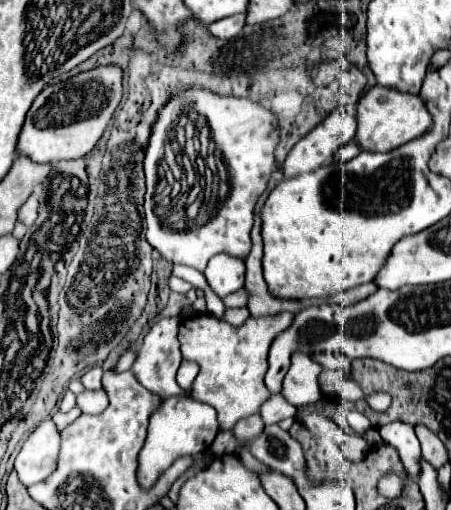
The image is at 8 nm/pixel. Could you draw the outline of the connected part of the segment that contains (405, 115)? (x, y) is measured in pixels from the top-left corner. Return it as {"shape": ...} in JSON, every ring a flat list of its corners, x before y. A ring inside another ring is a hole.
{"shape":[[372,86,366,90,366,94,358,100,356,118,358,118,358,130,354,140,360,146,360,150,366,152,390,152,422,136,424,132,430,130,432,124,432,118,420,96,402,94,398,90,388,90,382,86]]}

